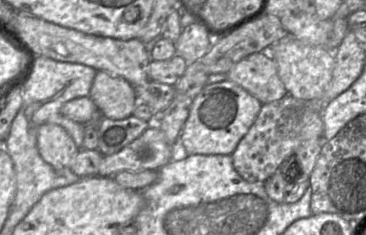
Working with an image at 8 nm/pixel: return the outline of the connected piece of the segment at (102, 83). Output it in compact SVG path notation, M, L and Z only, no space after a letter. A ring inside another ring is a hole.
M97 70L89 95L103 117L113 120L131 116L138 103L131 83L103 70Z

